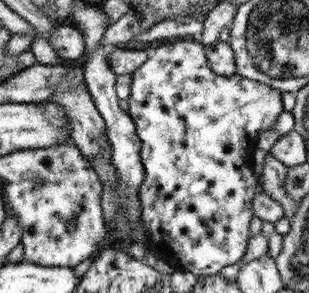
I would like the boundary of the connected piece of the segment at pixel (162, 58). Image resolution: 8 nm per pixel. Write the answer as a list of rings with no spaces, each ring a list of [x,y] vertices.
[[[195,38],[172,39],[168,44],[161,44],[150,51],[138,69],[130,75],[130,95],[128,95],[127,115],[134,122],[136,136],[140,141],[139,160],[144,170],[144,177],[139,187],[138,197],[142,205],[141,221],[147,231],[145,247],[154,253],[156,258],[167,261],[176,271],[193,273],[196,276],[212,276],[218,274],[222,267],[236,263],[244,254],[249,240],[248,225],[252,219],[252,196],[257,186],[257,176],[250,167],[248,151],[252,153],[256,148],[260,131],[270,130],[282,110],[281,93],[271,89],[268,85],[244,79],[236,73],[224,77],[214,74],[208,66],[204,53],[204,45]]]

